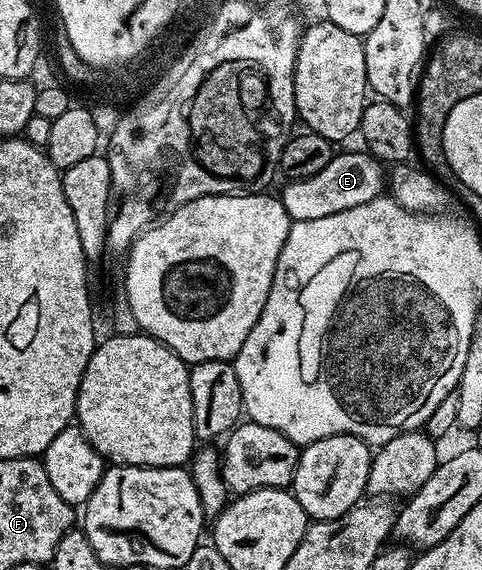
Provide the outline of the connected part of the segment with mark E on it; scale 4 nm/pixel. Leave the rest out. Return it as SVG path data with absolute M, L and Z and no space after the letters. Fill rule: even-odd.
M360 151L333 154L330 165L314 173L314 177L285 182L284 192L279 192L278 198L289 217L294 221L314 221L318 217L330 217L330 213L342 213L342 209L354 209L356 205L366 205L368 201L381 198L386 191L385 168L379 159Z

